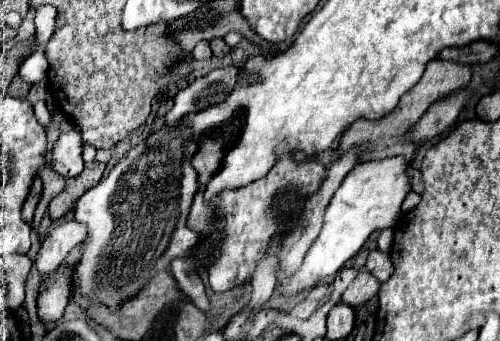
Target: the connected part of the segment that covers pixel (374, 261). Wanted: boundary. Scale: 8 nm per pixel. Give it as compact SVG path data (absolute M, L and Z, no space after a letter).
M372 251L368 255L368 263L366 263L366 271L372 273L378 281L386 281L390 277L390 273L394 271L394 265L392 265L392 259L388 253L382 253L382 251Z

